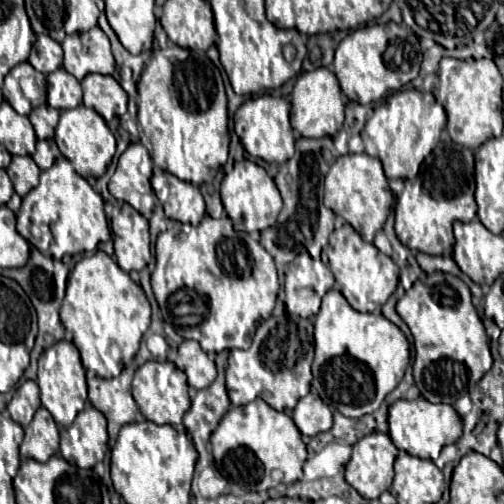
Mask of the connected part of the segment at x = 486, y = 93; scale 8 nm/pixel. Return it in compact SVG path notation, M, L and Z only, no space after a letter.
M451 57L441 59L439 95L445 95L443 107L447 111L447 131L455 143L471 149L483 145L491 137L501 135L503 131L501 87L503 87L503 77L493 59L479 59L479 61L459 61Z

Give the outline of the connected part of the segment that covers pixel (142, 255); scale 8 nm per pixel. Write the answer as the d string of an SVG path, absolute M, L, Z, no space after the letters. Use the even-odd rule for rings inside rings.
M123 203L117 217L111 219L113 235L115 235L115 257L123 271L141 271L152 259L149 221L137 213L131 205Z

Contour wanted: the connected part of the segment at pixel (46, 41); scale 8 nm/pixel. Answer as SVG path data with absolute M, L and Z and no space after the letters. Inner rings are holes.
M37 35L37 41L31 47L29 63L43 75L59 69L63 65L61 45L49 35Z

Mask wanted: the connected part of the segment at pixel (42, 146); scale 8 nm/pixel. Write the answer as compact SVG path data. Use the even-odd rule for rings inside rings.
M37 141L37 151L33 159L41 169L49 169L55 163L55 151L51 149L49 141Z

